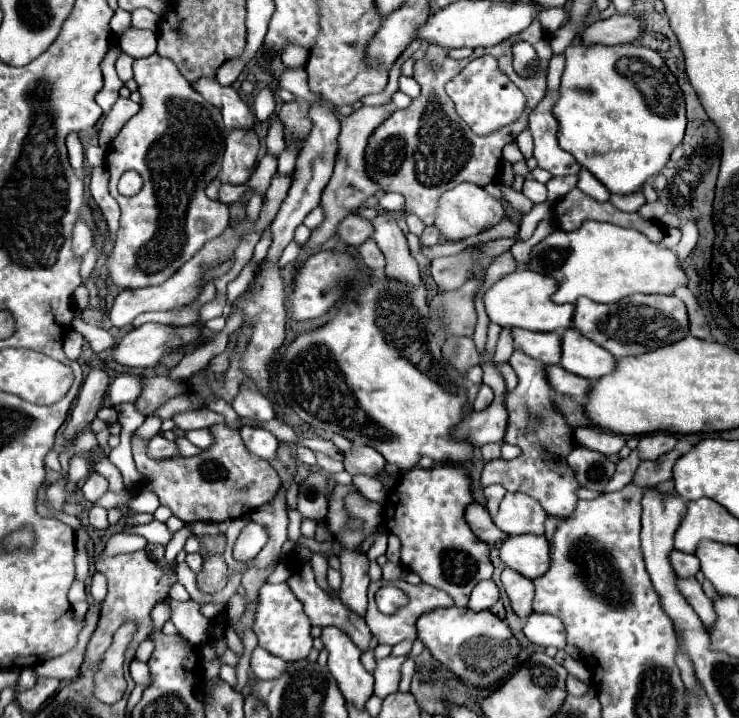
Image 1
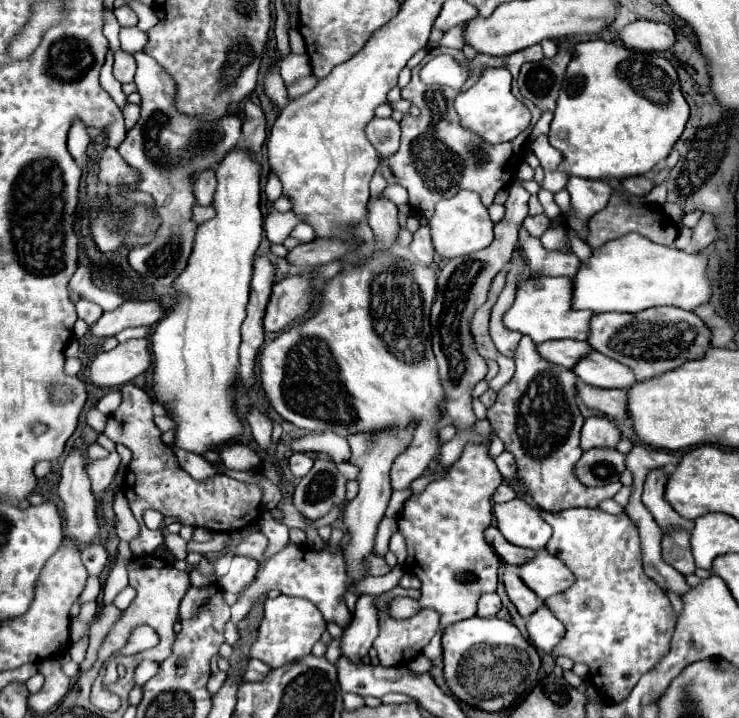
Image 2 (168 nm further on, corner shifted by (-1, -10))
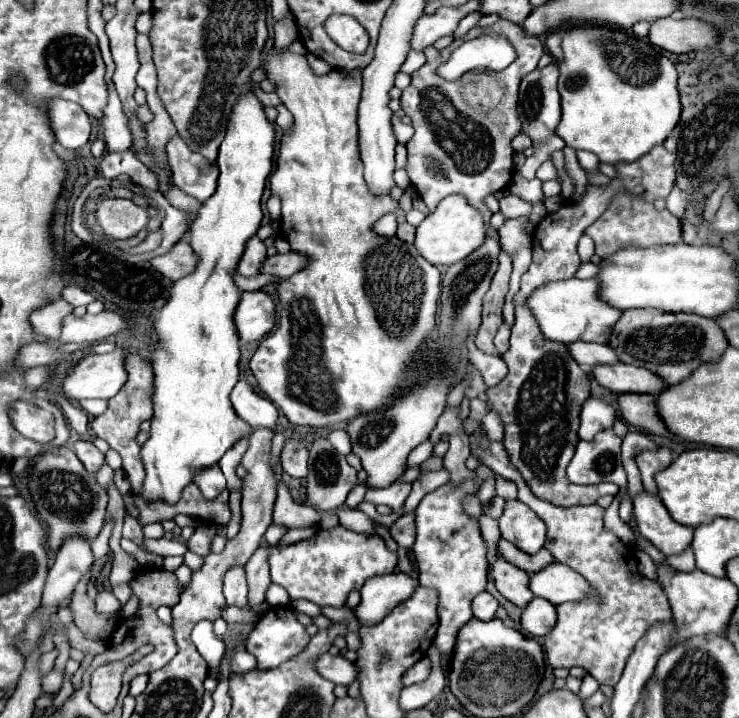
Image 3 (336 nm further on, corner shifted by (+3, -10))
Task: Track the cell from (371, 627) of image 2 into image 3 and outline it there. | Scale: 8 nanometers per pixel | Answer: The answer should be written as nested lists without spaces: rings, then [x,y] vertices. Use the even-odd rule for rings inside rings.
[[[403,572],[367,580],[361,588],[361,604],[353,610],[359,624],[373,626],[381,622],[391,612],[391,608],[407,600],[417,586],[419,582]]]

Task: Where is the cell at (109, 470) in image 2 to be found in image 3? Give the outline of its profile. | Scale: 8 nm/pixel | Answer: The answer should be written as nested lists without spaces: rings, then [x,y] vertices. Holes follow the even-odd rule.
[[[77,440],[73,450],[89,474],[97,474],[97,470],[105,464],[105,454],[101,454],[91,440]]]

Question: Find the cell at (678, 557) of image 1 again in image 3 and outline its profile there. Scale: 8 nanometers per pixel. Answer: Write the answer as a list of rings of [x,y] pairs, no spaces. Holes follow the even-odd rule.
[[[647,492],[639,494],[633,500],[633,514],[637,518],[641,536],[665,556],[683,554],[689,548],[693,540],[693,528],[677,524],[657,496],[649,496]]]

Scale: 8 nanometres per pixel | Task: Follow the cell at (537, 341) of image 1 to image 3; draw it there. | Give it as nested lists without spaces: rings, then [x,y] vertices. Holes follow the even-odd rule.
[[[577,340],[577,344],[567,344],[567,348],[569,348],[569,354],[573,356],[573,360],[577,360],[577,364],[581,364],[583,368],[593,368],[597,364],[619,362],[613,348],[607,348],[605,344]]]

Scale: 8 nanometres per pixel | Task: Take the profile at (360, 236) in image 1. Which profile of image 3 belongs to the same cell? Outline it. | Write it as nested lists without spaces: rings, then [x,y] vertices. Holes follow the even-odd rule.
[[[287,252],[287,254],[275,254],[269,256],[261,268],[265,274],[275,274],[275,276],[293,276],[295,272],[307,268],[309,258],[299,252]]]

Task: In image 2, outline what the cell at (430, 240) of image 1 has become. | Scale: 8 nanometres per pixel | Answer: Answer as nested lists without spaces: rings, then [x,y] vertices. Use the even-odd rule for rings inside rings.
[[[421,226],[413,232],[413,242],[411,242],[411,252],[415,254],[415,258],[423,264],[431,264],[435,258],[433,252],[433,244],[431,244],[431,234],[427,226]]]

